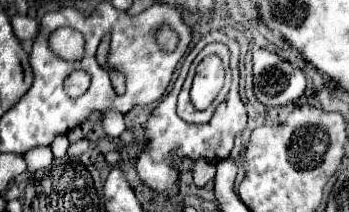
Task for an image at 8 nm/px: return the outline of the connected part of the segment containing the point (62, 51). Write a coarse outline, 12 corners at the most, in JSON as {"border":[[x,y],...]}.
{"border":[[71,27],[53,33],[49,45],[59,57],[83,57],[83,37]]}

